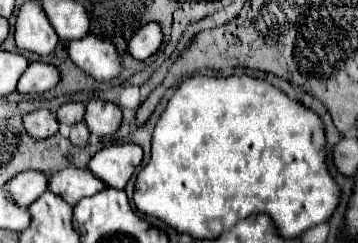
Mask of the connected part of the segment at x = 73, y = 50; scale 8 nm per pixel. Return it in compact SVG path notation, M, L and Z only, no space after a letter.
M87 35L83 39L71 41L69 57L79 69L89 73L97 81L111 81L119 77L123 69L121 53L117 51L115 43L97 35Z

